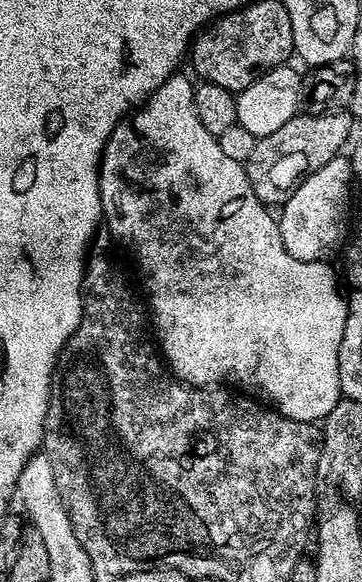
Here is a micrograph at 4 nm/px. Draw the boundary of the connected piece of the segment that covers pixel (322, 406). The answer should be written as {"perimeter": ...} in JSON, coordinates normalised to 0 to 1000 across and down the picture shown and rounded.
{"perimeter":[[[503,124],[483,125],[439,155],[428,155],[395,180],[329,210],[309,227],[282,263],[282,278],[271,284],[271,321],[287,388],[304,393],[304,402],[320,414],[340,416],[370,435],[384,460],[403,469],[403,491],[414,497],[409,540],[420,548],[420,567],[431,576],[445,613],[467,641],[489,655],[539,667],[591,667],[624,656],[660,656],[671,672],[732,687],[787,718],[859,729],[887,727],[948,682],[934,637],[934,600],[950,577],[956,512],[934,500],[934,478],[923,473],[920,460],[901,457],[898,448],[818,447],[818,440],[807,440],[807,433],[785,426],[768,376],[754,375],[735,349],[713,342],[707,330],[696,330],[677,284],[619,268],[599,235],[580,230],[564,213],[552,213],[552,199],[541,199],[536,151],[539,143],[522,141]]]}

